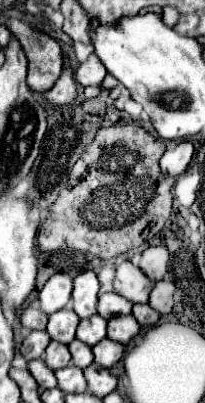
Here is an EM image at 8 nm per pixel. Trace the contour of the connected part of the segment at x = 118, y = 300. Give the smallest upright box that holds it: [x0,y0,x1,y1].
[98,292,132,320]

